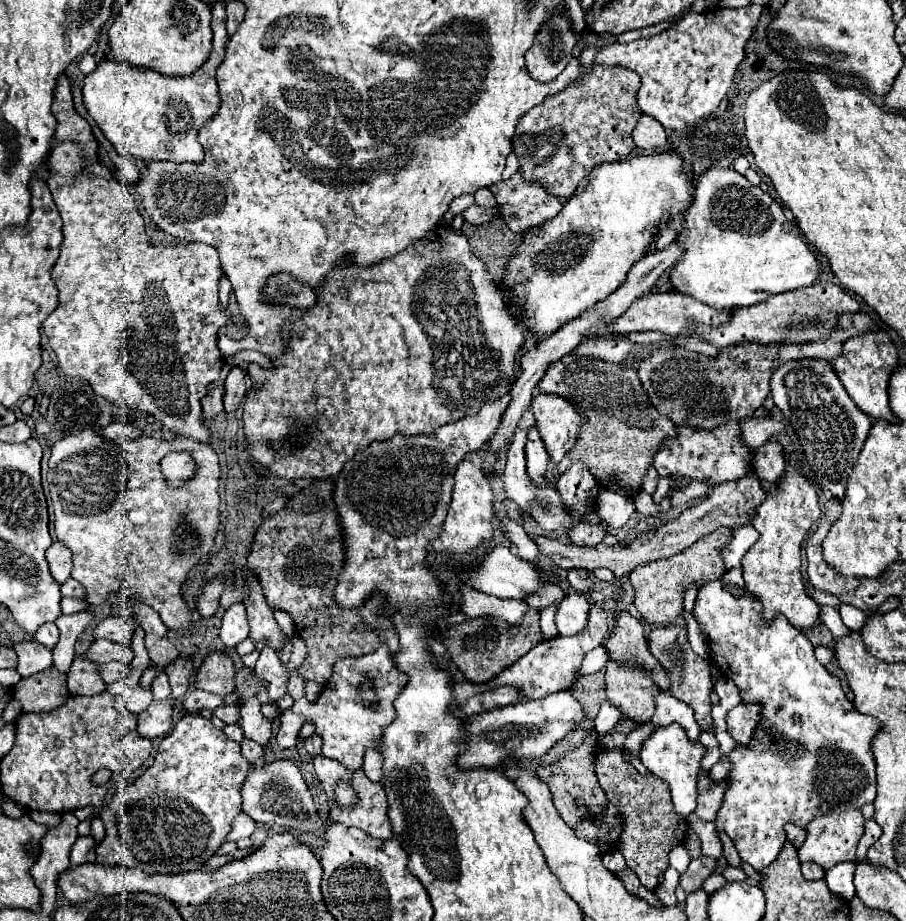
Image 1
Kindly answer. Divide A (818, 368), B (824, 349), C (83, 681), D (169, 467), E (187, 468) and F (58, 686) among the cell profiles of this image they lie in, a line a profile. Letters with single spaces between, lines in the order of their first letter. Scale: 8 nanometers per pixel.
A
B
C
D E
F

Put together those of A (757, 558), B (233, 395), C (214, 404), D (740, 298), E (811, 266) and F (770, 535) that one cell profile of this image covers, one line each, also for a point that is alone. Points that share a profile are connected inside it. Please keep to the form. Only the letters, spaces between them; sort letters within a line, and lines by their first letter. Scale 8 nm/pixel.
A F
B
C
D E

